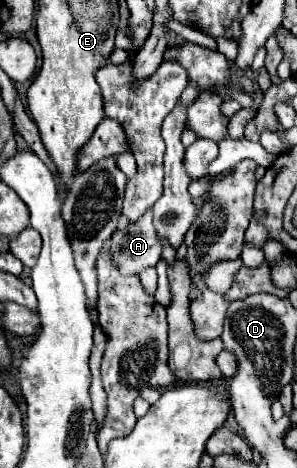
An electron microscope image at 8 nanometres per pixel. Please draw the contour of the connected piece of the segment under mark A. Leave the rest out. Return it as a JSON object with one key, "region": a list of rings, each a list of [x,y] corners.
{"region":[[[187,84],[185,92],[181,94],[181,108],[173,108],[163,124],[161,124],[161,136],[167,144],[167,152],[165,152],[165,192],[163,196],[157,200],[157,204],[153,204],[153,208],[147,212],[147,218],[141,218],[137,222],[131,222],[125,230],[117,228],[113,232],[113,238],[109,240],[109,244],[105,246],[105,250],[113,252],[113,262],[121,268],[121,274],[135,274],[139,276],[141,270],[149,268],[149,266],[157,266],[157,262],[161,260],[161,250],[163,250],[163,242],[167,242],[171,248],[179,248],[183,244],[183,236],[189,230],[193,218],[197,216],[197,210],[191,202],[191,196],[187,192],[189,186],[189,176],[183,168],[183,144],[181,144],[181,132],[185,130],[185,108],[189,104],[193,104],[193,100],[197,100],[197,88],[193,88],[193,84]]]}

